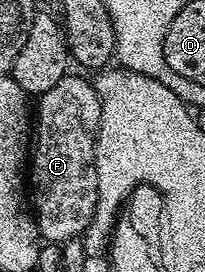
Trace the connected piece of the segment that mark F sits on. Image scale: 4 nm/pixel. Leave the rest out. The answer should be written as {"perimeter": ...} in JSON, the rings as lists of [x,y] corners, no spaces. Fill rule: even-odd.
{"perimeter":[[[66,74],[35,103],[35,146],[27,183],[35,212],[38,236],[45,243],[63,245],[84,236],[97,204],[97,170],[93,141],[101,116],[101,102],[92,82]]]}

